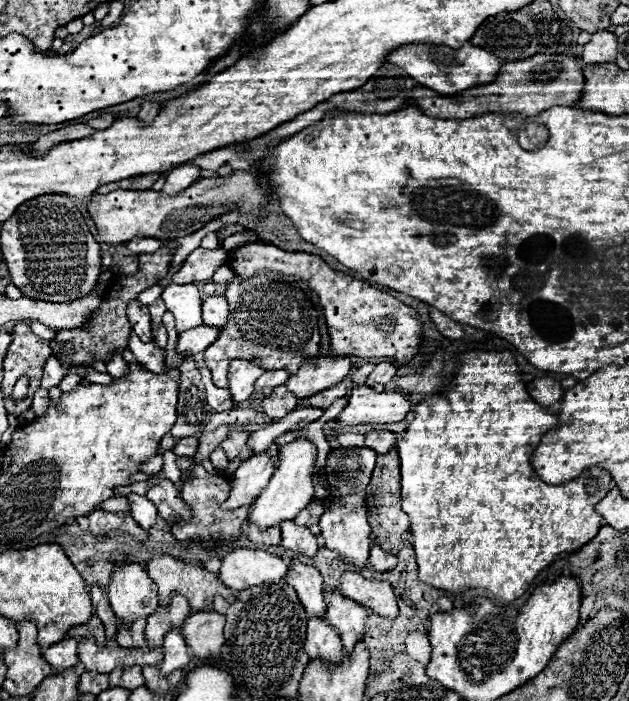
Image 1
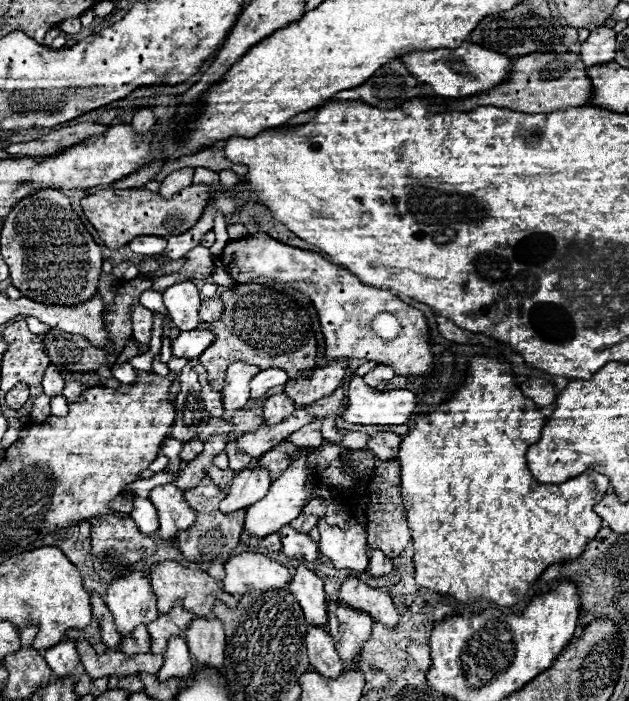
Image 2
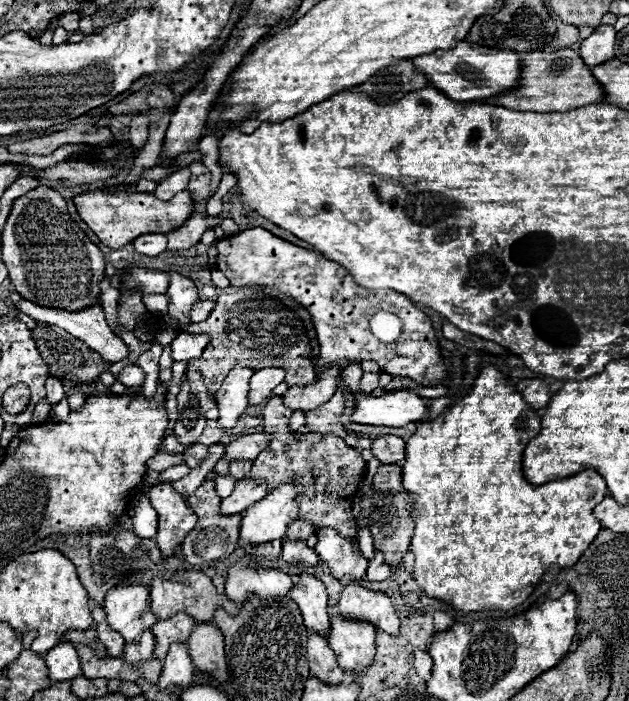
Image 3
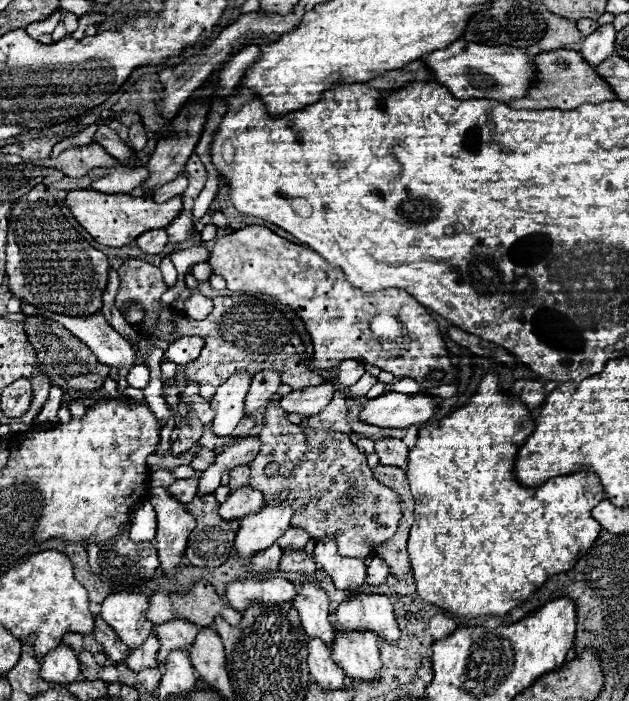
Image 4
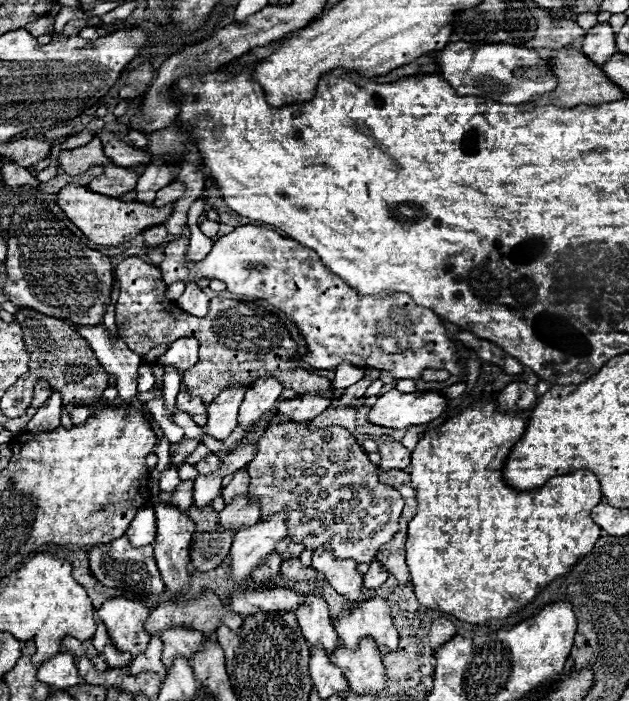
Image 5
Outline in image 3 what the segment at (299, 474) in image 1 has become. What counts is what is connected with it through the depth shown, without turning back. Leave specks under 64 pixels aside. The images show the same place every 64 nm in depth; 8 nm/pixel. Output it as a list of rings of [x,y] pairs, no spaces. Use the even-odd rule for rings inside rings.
[[[280,484],[270,490],[264,500],[246,508],[240,528],[240,538],[248,544],[264,544],[274,538],[282,538],[290,522],[298,516],[296,498],[304,490],[300,484]]]

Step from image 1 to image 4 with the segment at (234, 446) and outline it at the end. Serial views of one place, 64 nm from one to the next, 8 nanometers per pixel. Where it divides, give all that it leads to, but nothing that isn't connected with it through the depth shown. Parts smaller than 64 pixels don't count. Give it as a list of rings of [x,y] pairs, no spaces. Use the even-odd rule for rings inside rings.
[[[236,466],[230,470],[230,488],[232,492],[246,486],[250,478],[250,466]]]

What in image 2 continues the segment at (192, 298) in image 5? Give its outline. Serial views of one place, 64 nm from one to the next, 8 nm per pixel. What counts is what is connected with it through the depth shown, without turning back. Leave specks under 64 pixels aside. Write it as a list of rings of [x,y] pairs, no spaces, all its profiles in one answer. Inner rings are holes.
[[[218,298],[204,300],[200,306],[200,320],[202,322],[214,322],[214,320],[222,318],[222,312],[224,312],[222,300],[218,300]]]

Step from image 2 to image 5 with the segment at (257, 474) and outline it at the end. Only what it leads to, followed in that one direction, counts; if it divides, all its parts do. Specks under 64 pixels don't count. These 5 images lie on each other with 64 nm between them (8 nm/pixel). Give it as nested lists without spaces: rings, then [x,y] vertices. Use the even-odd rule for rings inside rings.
[[[248,494],[236,496],[230,504],[224,506],[224,510],[220,510],[220,524],[234,532],[246,524],[256,524],[258,518],[260,518],[258,500],[250,500]]]

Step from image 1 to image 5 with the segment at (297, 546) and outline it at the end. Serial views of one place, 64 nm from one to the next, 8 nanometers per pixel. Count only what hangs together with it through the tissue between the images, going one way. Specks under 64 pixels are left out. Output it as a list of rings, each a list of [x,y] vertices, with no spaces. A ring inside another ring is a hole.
[[[290,558],[284,560],[280,566],[282,578],[284,580],[292,580],[292,582],[302,582],[302,580],[314,580],[316,578],[316,570],[312,566],[302,566],[300,558]]]

